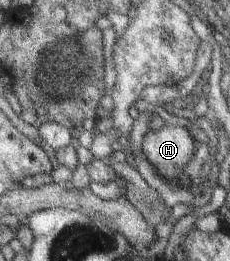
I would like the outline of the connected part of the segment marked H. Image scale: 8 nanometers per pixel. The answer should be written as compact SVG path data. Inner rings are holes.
M164 125L158 131L148 130L143 138L141 155L151 163L153 171L162 180L185 188L192 195L201 195L205 185L193 184L184 172L184 165L190 161L196 148L186 128Z

